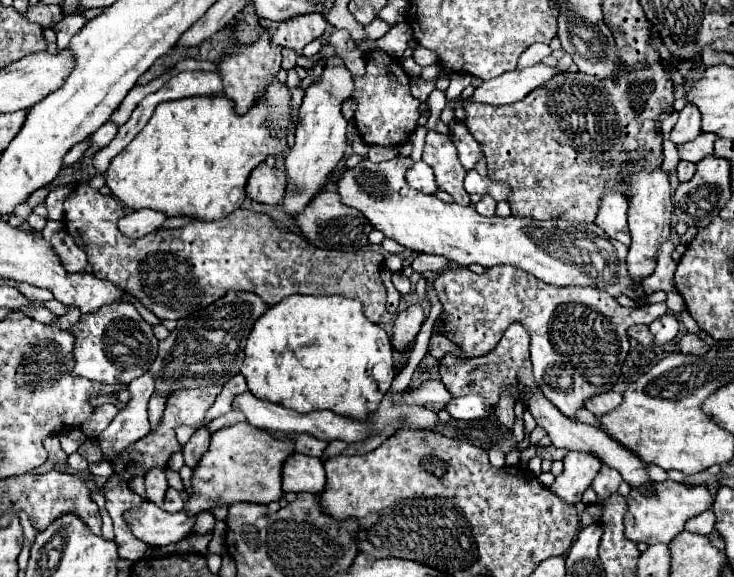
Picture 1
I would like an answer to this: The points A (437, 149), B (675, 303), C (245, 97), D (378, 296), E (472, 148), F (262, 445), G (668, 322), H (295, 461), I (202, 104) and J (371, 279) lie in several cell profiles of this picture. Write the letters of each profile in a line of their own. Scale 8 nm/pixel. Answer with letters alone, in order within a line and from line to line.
A
B
C
D J
E
F
G
H
I

